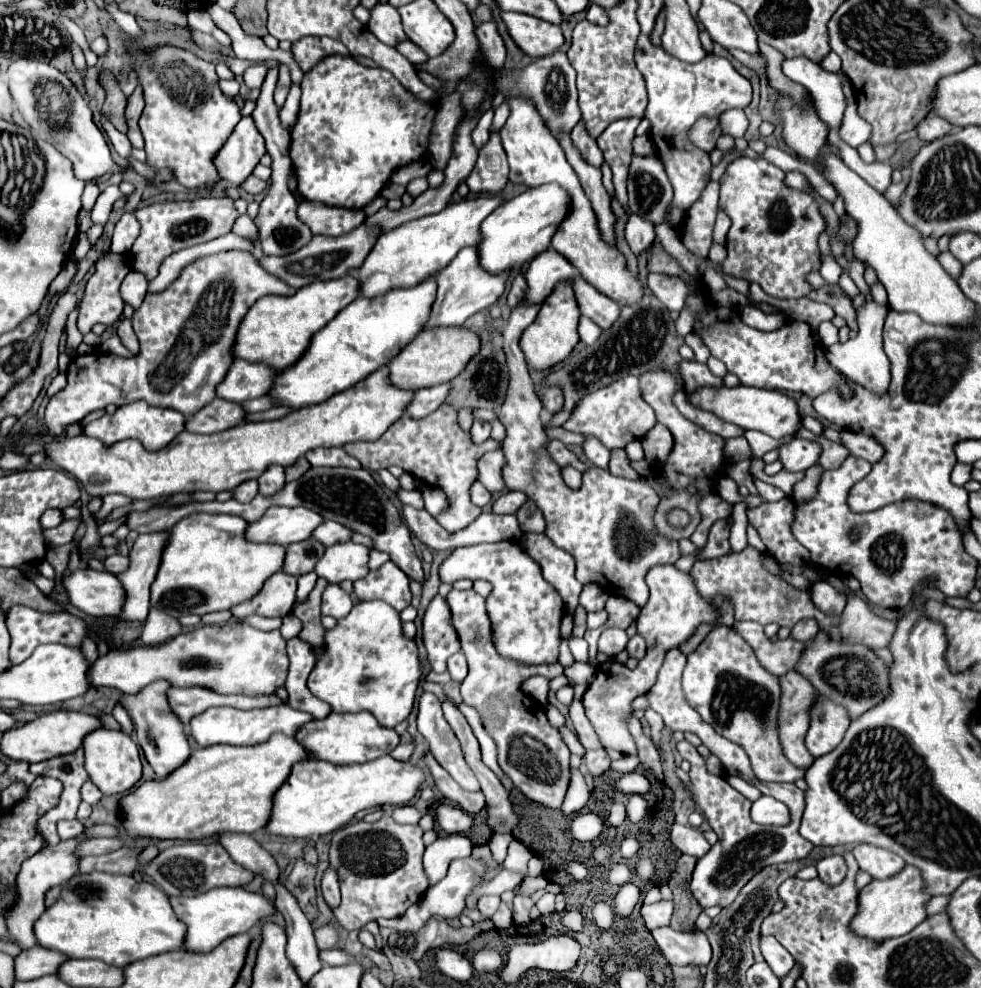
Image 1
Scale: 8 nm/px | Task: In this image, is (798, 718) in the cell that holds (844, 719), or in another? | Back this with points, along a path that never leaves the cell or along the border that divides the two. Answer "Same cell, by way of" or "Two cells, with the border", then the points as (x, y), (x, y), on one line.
Two cells, with the border (815, 759), (814, 755), (810, 754), (805, 745), (805, 737), (809, 731), (810, 708), (814, 705), (817, 693)

